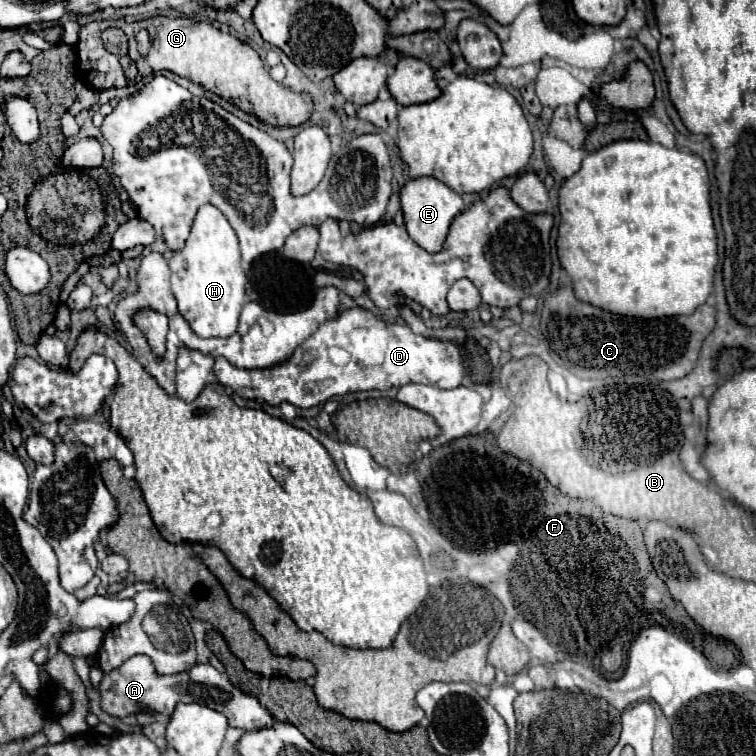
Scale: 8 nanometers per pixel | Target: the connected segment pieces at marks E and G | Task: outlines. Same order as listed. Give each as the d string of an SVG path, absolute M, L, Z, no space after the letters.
M421 176L421 178L407 180L405 186L399 190L399 198L401 198L403 218L405 218L405 228L407 228L407 232L411 232L411 238L427 252L439 252L441 244L445 242L451 220L459 212L465 210L461 196L457 192L453 192L451 188L447 188L445 184L441 184L439 180Z
M155 16L149 20L141 20L139 22L141 28L149 30L149 38L151 38L151 48L147 54L147 64L157 72L157 70L169 70L175 72L183 78L189 78L195 84L201 84L205 90L225 98L227 102L235 104L237 108L241 108L243 112L257 116L261 122L267 122L271 126L301 126L303 122L309 120L311 112L313 112L313 102L307 94L297 94L291 92L289 88L285 88L283 84L275 82L269 72L265 70L259 54L245 42L241 42L239 38L221 32L217 28L213 28L207 22L197 22L193 18L165 18L165 16Z

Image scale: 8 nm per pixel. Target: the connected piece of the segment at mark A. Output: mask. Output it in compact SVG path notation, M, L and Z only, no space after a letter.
M137 654L137 656L129 658L125 664L121 664L119 668L105 674L103 680L99 682L97 690L101 696L103 712L107 712L115 718L139 714L139 712L171 714L175 708L175 700L177 700L177 702L205 704L221 714L225 714L229 720L229 726L245 728L247 732L253 728L267 728L269 724L273 724L271 714L265 708L261 708L261 704L253 696L235 688L229 682L229 678L221 676L211 664L195 664L191 670L185 670L185 672L179 672L173 676L163 676L163 674L159 676L155 672L155 666L149 656Z

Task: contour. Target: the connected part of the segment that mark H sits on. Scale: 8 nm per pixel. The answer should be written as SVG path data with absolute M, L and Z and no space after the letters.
M211 204L197 210L185 248L171 258L173 294L179 300L179 312L201 338L233 336L239 314L245 304L245 272L241 268L241 252L237 234L225 220L223 212Z

